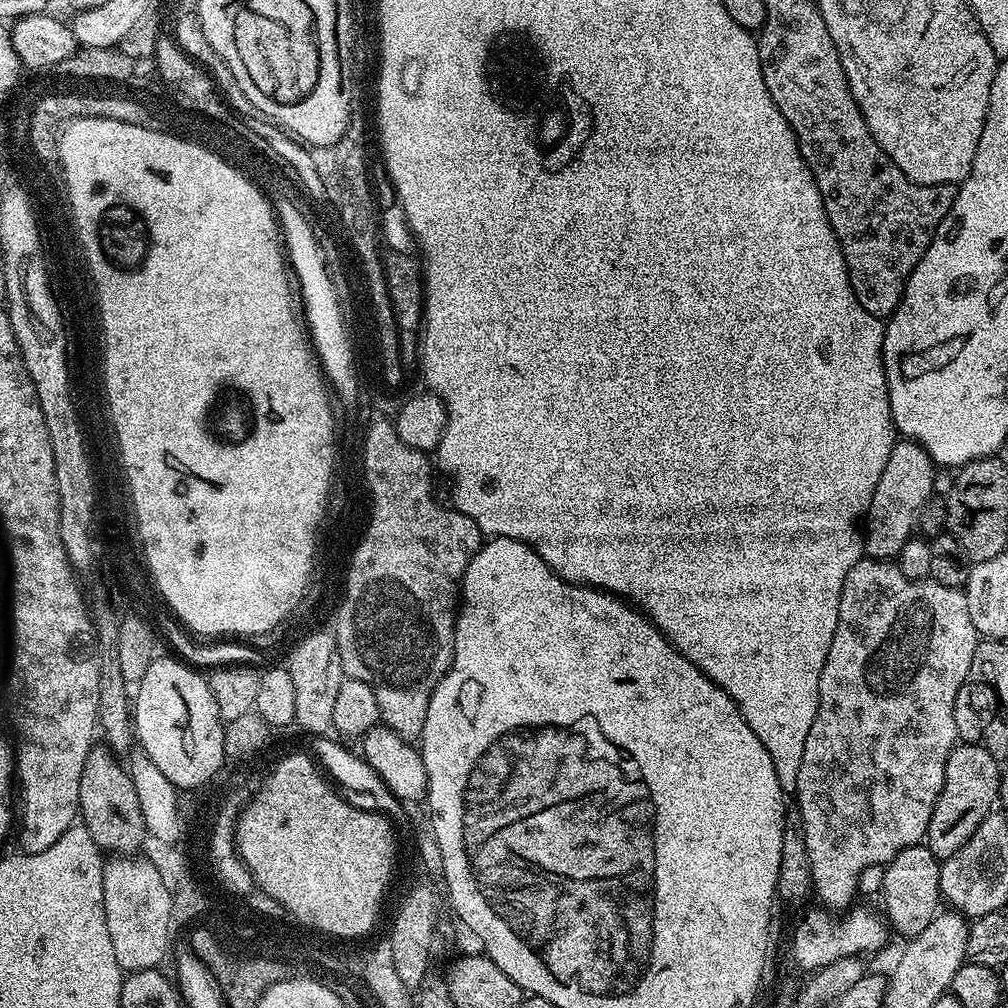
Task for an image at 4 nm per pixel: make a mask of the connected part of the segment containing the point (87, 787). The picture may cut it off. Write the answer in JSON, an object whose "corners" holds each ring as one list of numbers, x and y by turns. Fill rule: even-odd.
{"corners":[[94,746,86,758,86,766,82,766,82,786,80,787,80,816,84,827,90,830,90,838,100,849,108,854,132,854,135,848,145,843,146,831,142,809,138,804,138,795,134,790,134,782,129,776,129,769,119,764,117,753,107,746]]}

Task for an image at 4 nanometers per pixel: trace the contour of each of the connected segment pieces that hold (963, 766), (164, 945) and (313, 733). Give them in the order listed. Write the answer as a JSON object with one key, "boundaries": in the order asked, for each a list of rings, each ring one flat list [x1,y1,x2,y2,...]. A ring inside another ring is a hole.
{"boundaries":[[[957,743,946,762,944,785,938,794,934,814,930,814,930,826,926,837,926,847,938,858,943,858,962,850,966,842,978,830,982,818,993,811,999,794,1001,761,984,748,983,743]],[[139,856,111,857,103,868,103,905,106,926,121,971,140,972,159,967,167,950,172,927,172,895,151,861]],[[313,636,297,650,292,657,292,667,287,670,294,682,295,727,309,732,309,737,323,737,332,728,334,698,338,698,338,686,346,679,338,658,338,646,327,636]]]}

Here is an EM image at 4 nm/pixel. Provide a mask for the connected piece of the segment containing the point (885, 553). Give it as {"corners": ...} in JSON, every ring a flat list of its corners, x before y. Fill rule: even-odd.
{"corners":[[903,438,897,439,896,445,890,450,890,462,886,462,882,469,882,478,878,478,878,486,874,486,874,498,868,507,866,527,862,532,864,551,871,559,891,561,899,556,902,546,913,539,920,523,922,506,934,499,932,487,936,484,936,472,938,473,937,465,933,464,921,444]]}

